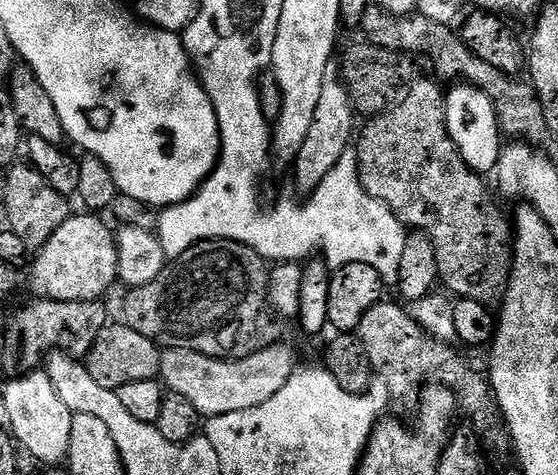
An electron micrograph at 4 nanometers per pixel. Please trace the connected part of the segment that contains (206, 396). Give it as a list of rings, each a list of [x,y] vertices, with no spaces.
[[[285,342],[258,350],[241,360],[215,360],[212,356],[198,354],[181,348],[167,349],[160,358],[160,376],[167,391],[182,394],[200,412],[201,417],[234,414],[270,402],[296,372],[296,352]]]

